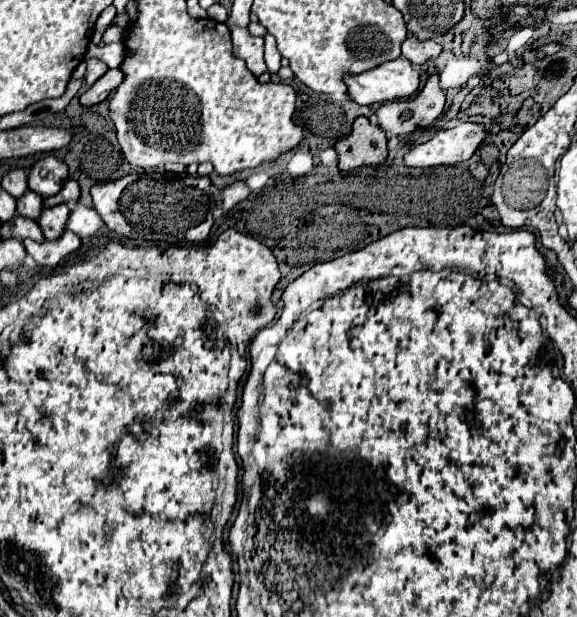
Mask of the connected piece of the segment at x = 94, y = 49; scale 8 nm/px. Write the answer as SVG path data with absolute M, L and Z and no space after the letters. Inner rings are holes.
M91 44L87 50L87 58L91 58L91 56L97 56L103 62L107 62L109 68L118 68L121 58L125 56L125 46L123 44L103 44L103 46Z

